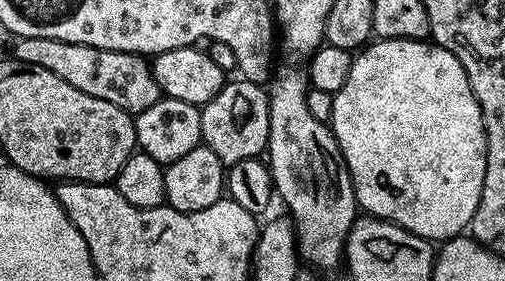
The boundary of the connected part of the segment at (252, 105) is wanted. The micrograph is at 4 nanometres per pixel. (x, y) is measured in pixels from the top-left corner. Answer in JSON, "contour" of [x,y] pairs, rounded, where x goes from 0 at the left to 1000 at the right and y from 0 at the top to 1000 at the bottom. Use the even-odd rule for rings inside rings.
{"contour":[[[448,285],[446,302],[398,391],[400,505],[448,594],[459,594],[481,566],[515,562],[533,512],[533,335],[503,288]]]}

